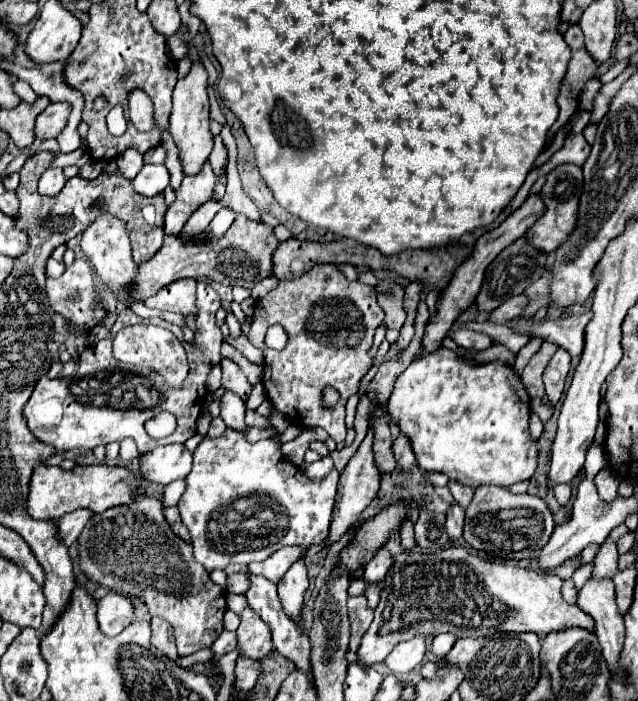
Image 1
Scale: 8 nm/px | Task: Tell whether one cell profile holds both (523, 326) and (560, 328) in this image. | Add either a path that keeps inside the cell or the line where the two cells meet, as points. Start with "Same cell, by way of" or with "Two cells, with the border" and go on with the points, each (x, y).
Same cell, by way of (541, 330)

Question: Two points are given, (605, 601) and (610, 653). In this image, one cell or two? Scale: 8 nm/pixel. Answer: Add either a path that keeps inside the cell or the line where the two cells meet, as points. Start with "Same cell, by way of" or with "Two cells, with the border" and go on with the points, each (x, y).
Same cell, by way of (611, 627), (612, 652)

